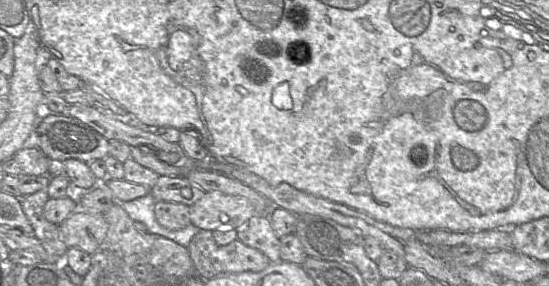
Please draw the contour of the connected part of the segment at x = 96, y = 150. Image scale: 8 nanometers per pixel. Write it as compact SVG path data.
M46 113L40 118L36 133L39 138L38 148L56 165L66 159L89 163L109 155L109 140L74 117Z

